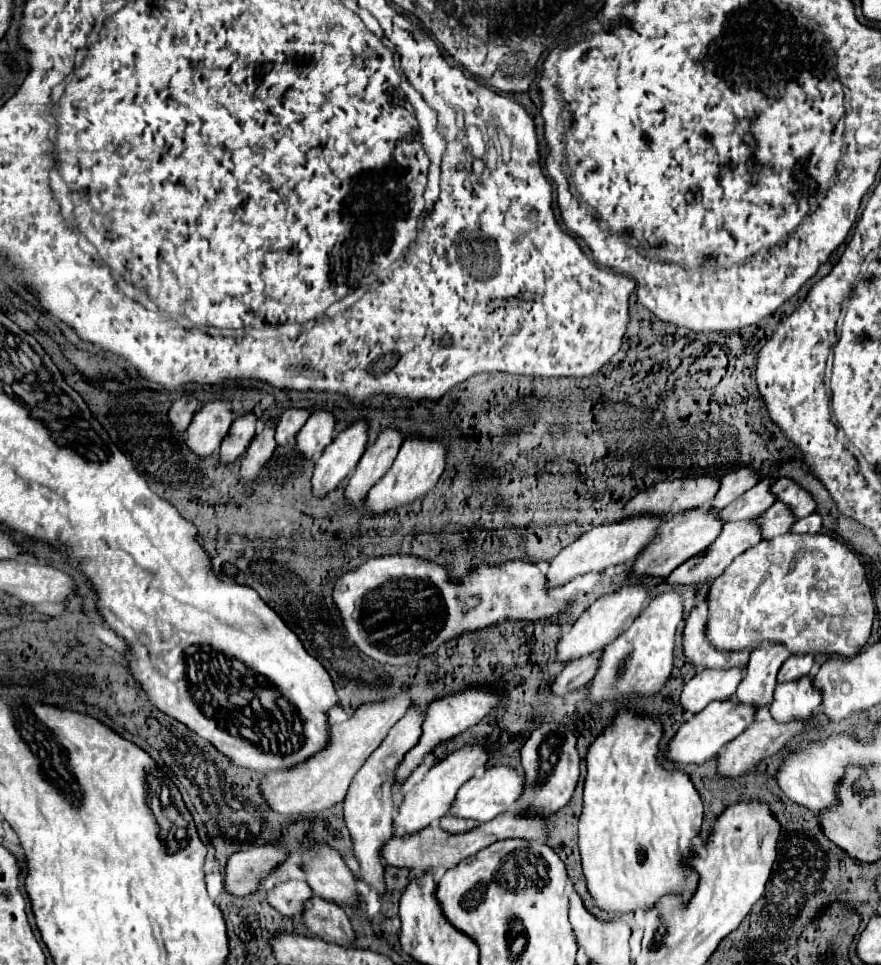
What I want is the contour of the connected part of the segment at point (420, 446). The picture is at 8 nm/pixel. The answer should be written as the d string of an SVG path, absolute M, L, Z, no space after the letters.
M406 439L388 473L370 489L366 509L372 515L384 515L384 511L392 511L396 507L402 507L404 503L412 503L412 499L422 499L442 475L444 461L446 449L440 443L430 439Z

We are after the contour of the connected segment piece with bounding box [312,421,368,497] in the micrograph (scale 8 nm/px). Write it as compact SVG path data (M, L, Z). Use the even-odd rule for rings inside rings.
M358 421L350 429L338 433L338 437L324 449L316 461L312 475L312 495L326 497L334 491L342 479L346 479L360 461L366 447L366 423Z

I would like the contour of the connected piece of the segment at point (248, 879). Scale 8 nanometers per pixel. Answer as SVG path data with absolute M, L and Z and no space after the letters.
M264 845L244 853L234 853L228 859L224 869L226 889L236 897L256 891L258 881L266 877L284 859L286 859L286 853L274 845Z

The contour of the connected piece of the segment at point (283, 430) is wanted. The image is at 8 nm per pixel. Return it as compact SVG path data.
M288 409L282 413L278 425L276 425L276 447L282 447L286 443L292 443L296 433L302 429L302 425L308 419L308 411L306 409Z

